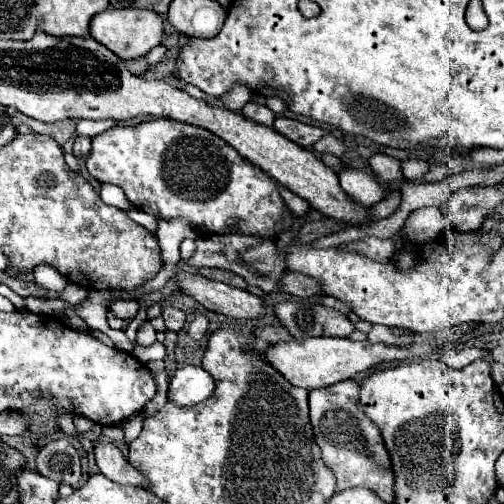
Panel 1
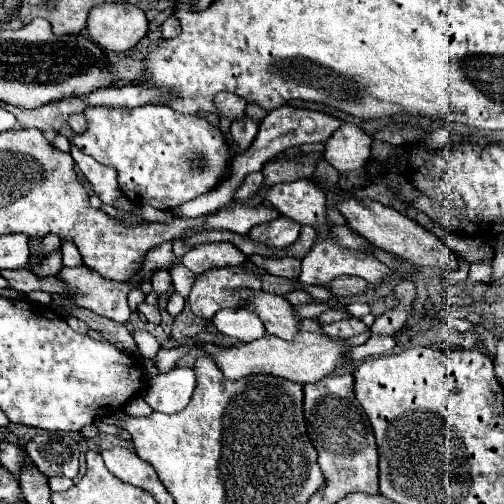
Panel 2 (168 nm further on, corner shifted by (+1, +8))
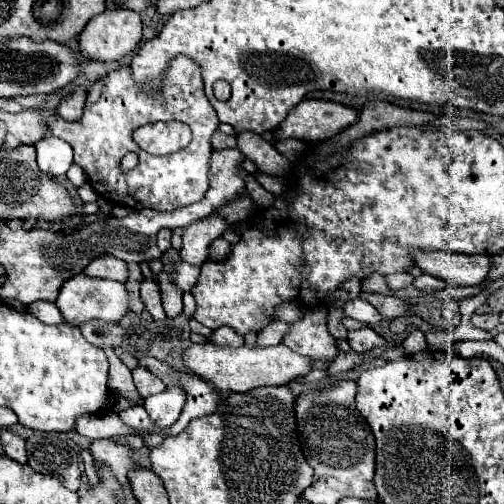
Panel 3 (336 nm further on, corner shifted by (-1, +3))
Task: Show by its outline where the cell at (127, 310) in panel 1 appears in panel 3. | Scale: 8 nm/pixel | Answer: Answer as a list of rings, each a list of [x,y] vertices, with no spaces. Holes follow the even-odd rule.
[[[143,279],[141,283],[141,299],[147,307],[147,311],[157,319],[165,319],[165,311],[163,311],[163,305],[161,305],[161,293],[159,293],[159,287],[153,279]]]

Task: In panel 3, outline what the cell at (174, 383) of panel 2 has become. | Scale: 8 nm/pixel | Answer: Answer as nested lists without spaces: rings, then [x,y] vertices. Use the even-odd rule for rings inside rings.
[[[165,387],[165,391],[151,395],[143,401],[145,411],[149,417],[159,425],[159,427],[169,427],[173,425],[185,405],[185,391],[181,387]]]

